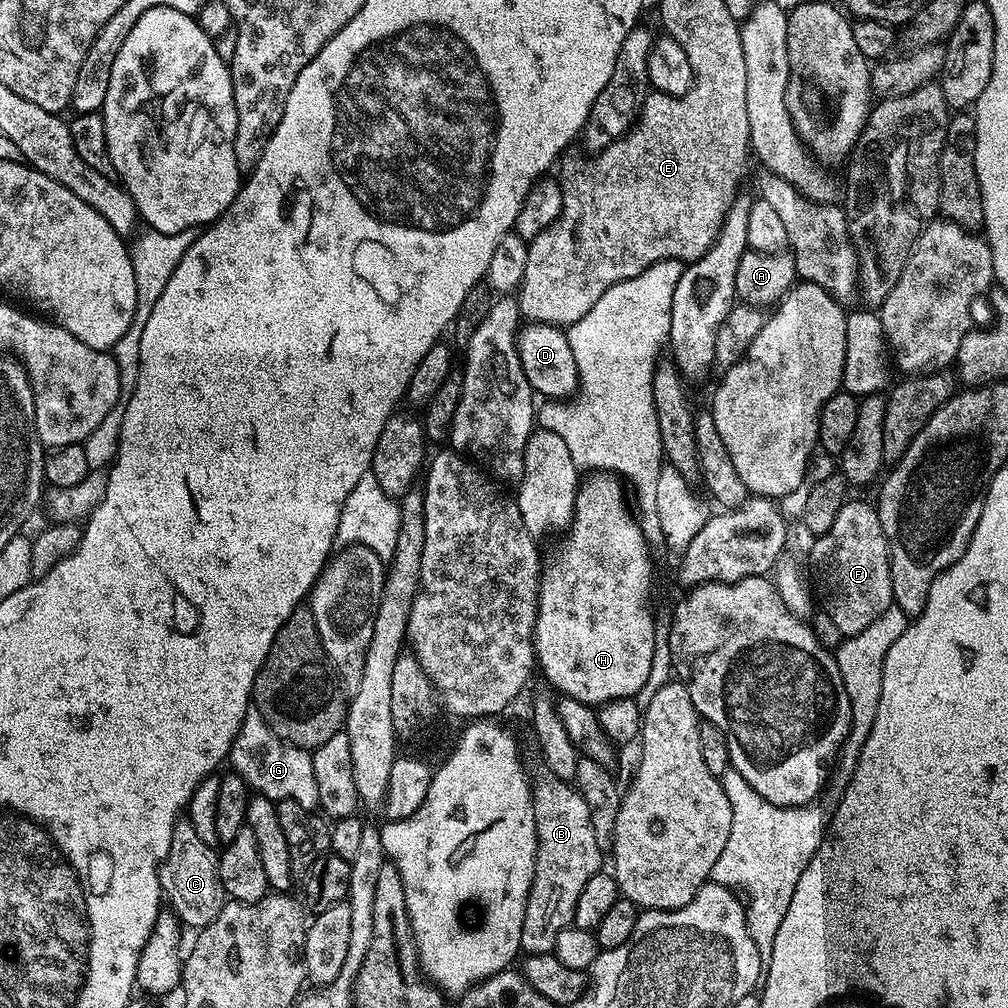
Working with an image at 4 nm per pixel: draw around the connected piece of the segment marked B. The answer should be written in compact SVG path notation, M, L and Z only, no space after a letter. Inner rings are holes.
M537 779L532 789L532 805L536 823L536 865L532 885L528 891L526 914L522 918L522 938L520 939L521 949L528 954L553 951L558 932L573 923L575 906L583 887L602 868L600 866L602 850L598 846L598 838L594 838L594 826L590 822L590 806L586 806L586 798L582 798L579 790L567 779L547 779L540 781Z

